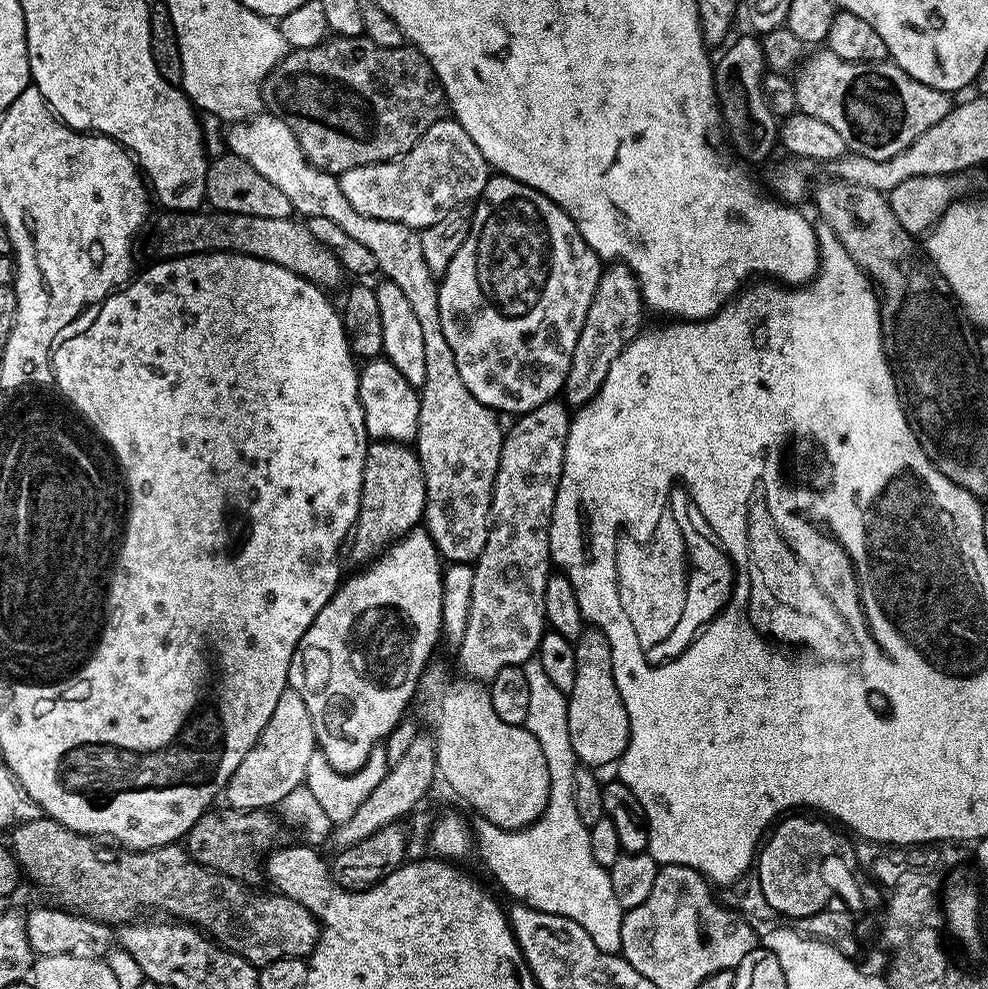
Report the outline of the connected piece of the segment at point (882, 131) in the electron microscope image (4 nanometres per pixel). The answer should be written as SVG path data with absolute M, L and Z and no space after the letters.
M827 50L813 52L816 52L813 56L812 53L805 55L794 73L797 109L810 114L810 118L828 123L841 136L842 142L846 142L849 153L875 160L894 158L894 154L902 154L902 150L906 150L906 146L910 146L914 138L926 134L930 126L942 122L942 118L950 114L954 100L949 93L934 90L934 86L926 86L910 78L910 74L906 74L906 70L902 70L897 64L855 64L846 62L838 58L838 54Z

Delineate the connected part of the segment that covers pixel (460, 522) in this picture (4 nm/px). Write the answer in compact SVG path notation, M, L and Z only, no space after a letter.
M271 114L233 123L228 132L227 151L240 156L262 178L274 182L286 198L290 198L293 213L301 217L321 216L331 218L342 226L362 246L374 254L377 269L389 280L401 287L422 329L426 342L426 382L418 391L420 413L414 447L420 457L420 465L426 478L426 506L423 527L434 542L437 552L445 561L471 565L486 550L486 538L492 519L492 491L498 474L498 462L502 458L505 429L500 429L501 417L487 408L462 382L458 366L454 366L454 354L442 334L442 314L438 314L437 277L422 258L422 238L417 229L402 222L386 222L382 218L366 218L358 214L354 206L342 194L339 179L333 173L315 168L302 154L294 130Z

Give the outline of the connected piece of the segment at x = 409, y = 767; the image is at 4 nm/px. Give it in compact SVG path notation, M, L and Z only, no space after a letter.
M417 735L407 747L402 758L391 763L391 768L382 782L375 787L374 792L370 794L362 806L356 810L354 816L344 824L337 824L334 828L334 843L336 848L343 850L370 838L382 826L403 821L410 817L416 809L419 809L424 803L424 795L432 788L432 783L437 783L438 769L436 766L436 745L431 735Z

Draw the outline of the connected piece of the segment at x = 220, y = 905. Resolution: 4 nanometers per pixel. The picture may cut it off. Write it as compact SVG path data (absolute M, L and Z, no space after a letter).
M51 818L18 824L11 829L10 836L10 847L27 875L29 872L42 887L49 888L67 911L79 912L92 920L123 926L145 914L167 914L177 922L199 928L205 936L212 937L226 950L246 958L246 962L255 964L257 969L264 968L270 962L278 962L278 958L307 958L320 940L320 924L314 914L306 910L306 906L272 890L255 892L243 880L202 866L179 843L138 852L83 836L81 832L70 830Z

